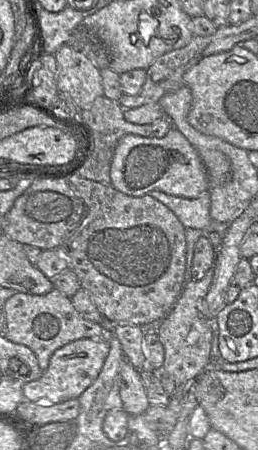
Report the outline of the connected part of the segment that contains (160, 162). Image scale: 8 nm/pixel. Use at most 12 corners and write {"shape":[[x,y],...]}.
{"shape":[[175,127],[120,138],[110,178],[134,197],[209,191],[200,155]]}

